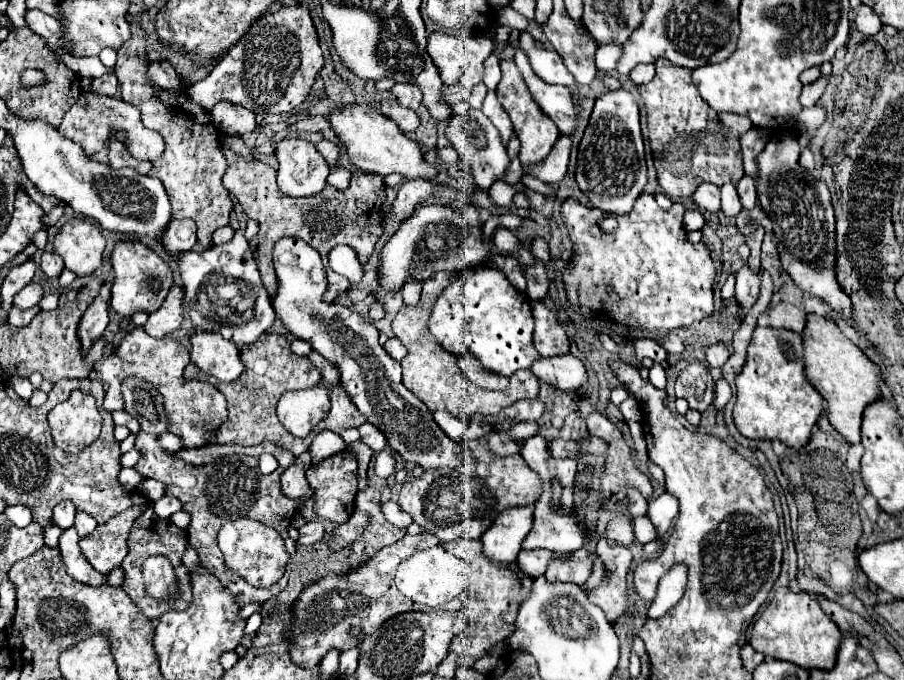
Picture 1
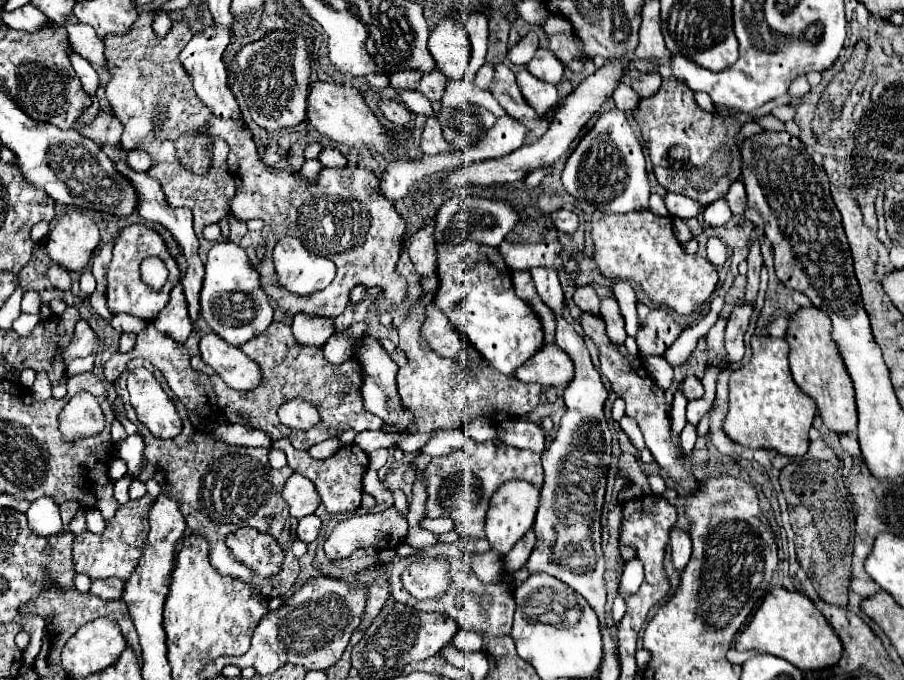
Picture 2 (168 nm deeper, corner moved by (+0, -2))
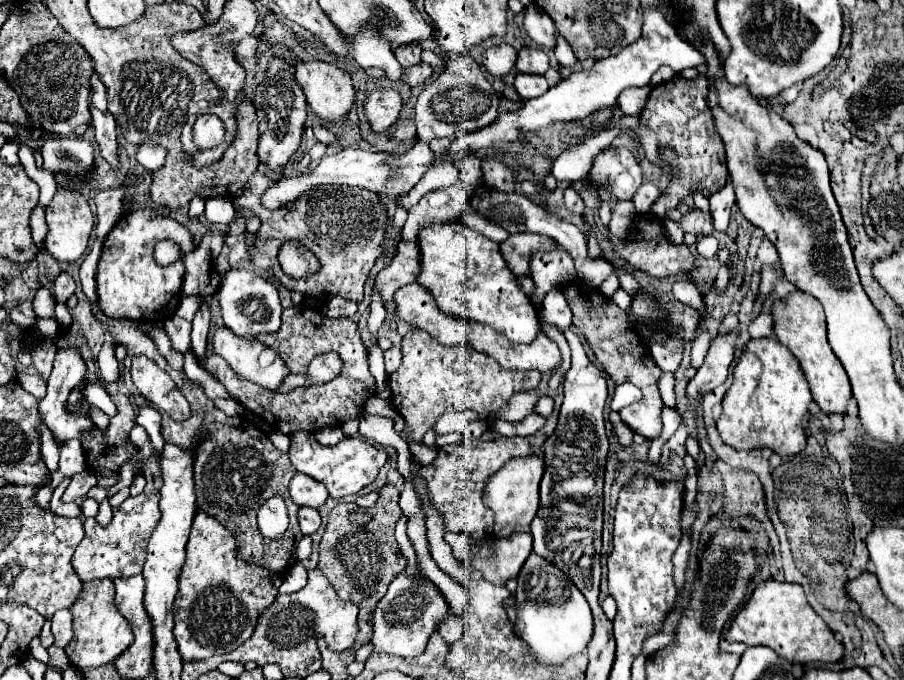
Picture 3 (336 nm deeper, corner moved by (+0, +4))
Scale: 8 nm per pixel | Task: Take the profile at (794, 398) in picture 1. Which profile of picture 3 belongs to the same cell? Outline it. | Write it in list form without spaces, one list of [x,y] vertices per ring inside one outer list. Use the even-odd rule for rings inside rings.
[[[759,338],[749,340],[745,344],[745,350],[733,370],[733,384],[727,390],[721,406],[723,412],[717,418],[717,430],[725,444],[729,444],[735,450],[755,450],[755,448],[771,448],[779,456],[795,456],[805,450],[807,436],[805,436],[805,424],[809,418],[807,406],[811,404],[811,392],[807,378],[797,362],[797,358],[775,338]]]

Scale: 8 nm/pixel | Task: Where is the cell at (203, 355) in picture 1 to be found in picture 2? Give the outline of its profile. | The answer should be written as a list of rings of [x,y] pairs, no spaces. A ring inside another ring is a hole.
[[[207,334],[199,342],[201,360],[209,364],[221,380],[235,390],[253,390],[259,386],[259,366],[247,358],[241,348],[227,344],[217,334]]]

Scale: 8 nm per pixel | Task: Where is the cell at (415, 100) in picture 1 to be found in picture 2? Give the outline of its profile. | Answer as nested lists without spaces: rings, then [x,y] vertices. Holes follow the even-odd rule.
[[[405,70],[391,74],[389,80],[391,80],[391,88],[395,90],[415,90],[417,84],[421,82],[421,74],[417,70]]]

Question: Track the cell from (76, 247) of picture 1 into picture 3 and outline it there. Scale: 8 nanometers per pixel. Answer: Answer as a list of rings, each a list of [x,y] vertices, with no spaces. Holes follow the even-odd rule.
[[[57,188],[51,204],[47,206],[47,226],[49,232],[43,240],[43,248],[59,262],[75,262],[83,256],[87,242],[89,242],[89,234],[93,228],[93,214],[91,208],[87,204],[87,198],[71,188]]]

